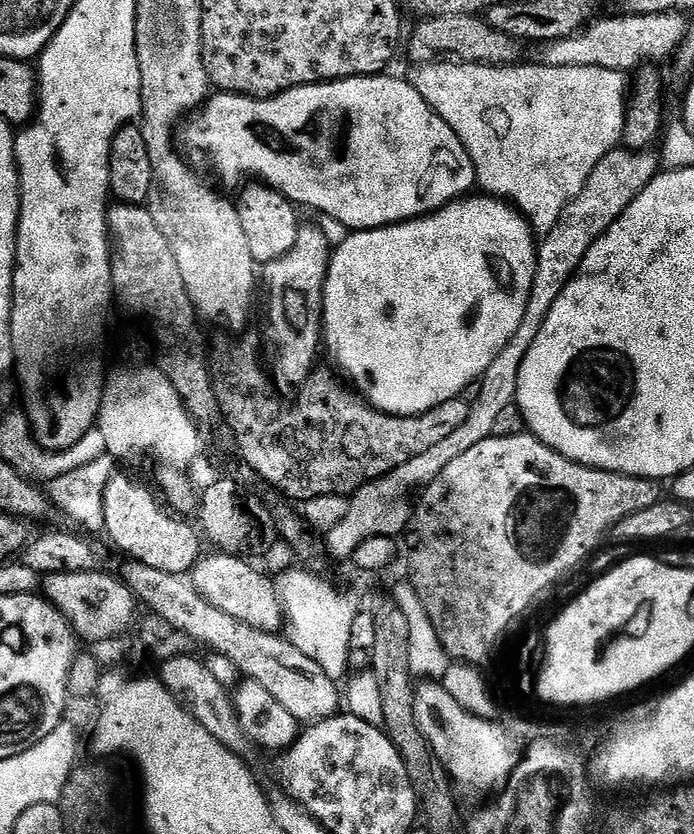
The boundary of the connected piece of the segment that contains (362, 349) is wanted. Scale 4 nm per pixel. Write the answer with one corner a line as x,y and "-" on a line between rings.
472,194
467,198
454,200
452,203
447,204
445,208
439,208
436,212
426,216
418,216
415,220
405,220
401,223
390,224
383,228
365,228
363,230
353,231
341,242
340,248
338,244
338,247
335,249
334,268
335,271
340,271
340,280
336,280
336,278
329,279
328,285
324,287
324,318
322,321
322,327
324,327
325,334
328,335
329,346
336,351
337,362
340,363
341,366
352,376
369,376
369,378
372,379
368,384
368,392
366,391
367,399
371,401
375,407
379,408
381,411
387,412
389,415
423,416
444,406
444,403
446,403
447,400
454,399
455,396
471,382
471,380
476,382
483,377
484,372
490,366
490,362
494,362
494,358
497,354
507,346
510,342
510,338
514,338
514,334
518,328
522,326
522,320
528,310
528,300
532,297
532,283
536,280
536,265
538,263
538,240
535,240
535,238
532,237
532,232
534,233
533,225
530,223
528,216
513,207
511,203
505,202
503,199
497,198
492,194
476,195
477,194

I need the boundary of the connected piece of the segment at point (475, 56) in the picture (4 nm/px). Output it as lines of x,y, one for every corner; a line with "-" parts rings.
446,14
445,16
429,16
419,21
416,33
412,36
412,52
420,62
433,59
432,52
445,52
445,57
459,58
464,62
477,64
515,64
521,59
521,41
515,36
498,30
487,19
479,15

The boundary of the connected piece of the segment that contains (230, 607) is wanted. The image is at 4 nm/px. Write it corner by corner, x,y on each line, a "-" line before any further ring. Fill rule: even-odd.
212,550
209,556
208,553
201,555
199,562
192,568
190,575
194,582
194,590
198,590
198,594
202,594
206,602
210,602
210,606
218,606
218,610
226,610
230,618
238,618
238,622
246,622
246,626
254,626
254,630
279,633
281,631
279,628
283,629
286,624
283,602
273,577
265,574
259,567
256,569
252,564
255,563
238,556
230,556
227,552

